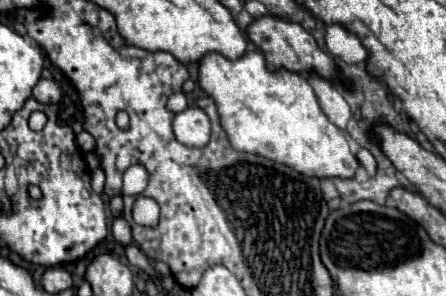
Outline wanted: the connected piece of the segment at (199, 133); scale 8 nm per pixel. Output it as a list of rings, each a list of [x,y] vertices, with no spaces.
[[[187,108],[173,118],[173,132],[185,146],[205,146],[211,136],[211,124],[201,108]]]

